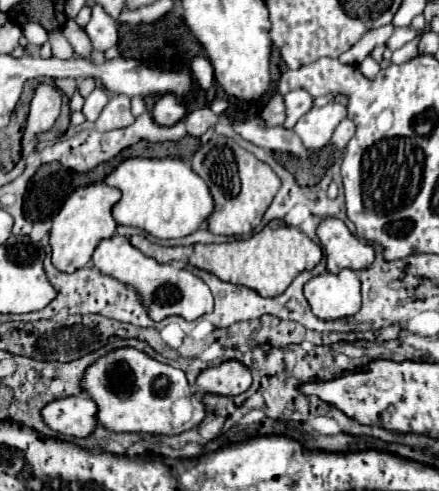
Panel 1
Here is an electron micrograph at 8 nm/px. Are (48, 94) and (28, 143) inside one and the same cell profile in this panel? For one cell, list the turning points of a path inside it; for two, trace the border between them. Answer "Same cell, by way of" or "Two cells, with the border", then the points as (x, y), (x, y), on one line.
Same cell, by way of (27, 142)

